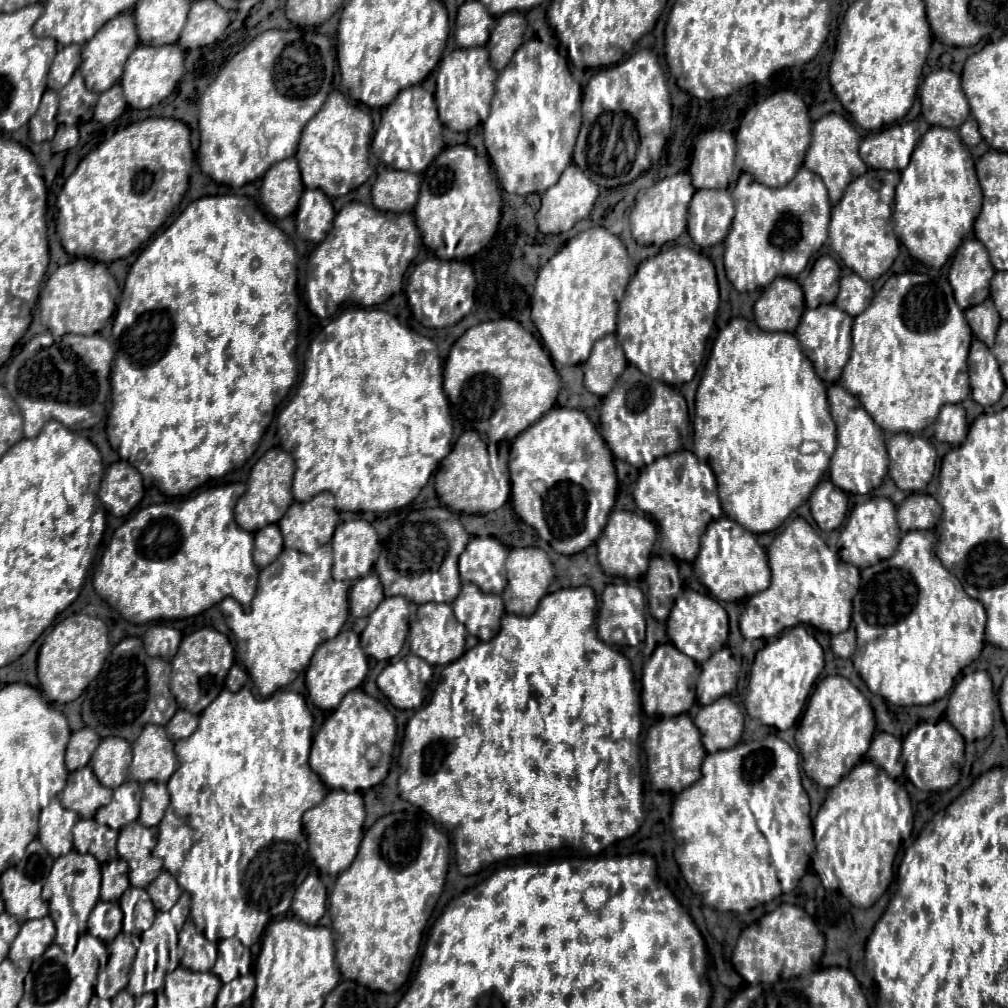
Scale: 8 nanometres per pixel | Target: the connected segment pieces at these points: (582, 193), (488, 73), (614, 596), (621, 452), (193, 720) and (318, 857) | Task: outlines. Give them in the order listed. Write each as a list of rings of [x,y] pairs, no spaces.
[[[569,164],[561,174],[559,182],[541,194],[541,208],[537,212],[539,230],[543,234],[561,234],[571,230],[579,220],[589,216],[597,196],[599,196],[599,186],[593,180],[589,180],[575,164]]]
[[[485,48],[453,50],[439,64],[436,73],[435,102],[443,124],[455,132],[465,132],[485,122],[489,116],[491,96],[495,94],[497,72],[489,66],[489,52]]]
[[[627,582],[623,584],[609,584],[601,598],[601,612],[599,612],[599,638],[607,644],[617,646],[616,640],[623,640],[628,646],[636,646],[645,638],[645,598],[637,586]]]
[[[635,366],[625,368],[615,388],[603,398],[601,406],[601,436],[619,460],[635,468],[643,468],[659,456],[677,452],[681,448],[679,430],[687,428],[688,423],[684,397],[673,387],[643,376]]]
[[[177,710],[165,728],[167,728],[167,734],[171,736],[171,740],[181,740],[181,738],[191,736],[197,730],[197,722],[199,722],[199,718],[195,714],[191,714],[187,710]]]
[[[329,790],[321,804],[313,806],[303,814],[303,830],[309,842],[309,854],[323,874],[339,876],[351,866],[363,838],[363,822],[365,806],[359,792]]]

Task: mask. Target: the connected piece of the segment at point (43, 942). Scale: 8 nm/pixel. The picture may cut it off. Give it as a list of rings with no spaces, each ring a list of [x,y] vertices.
[[[49,916],[23,922],[8,954],[15,968],[23,972],[23,987],[26,972],[30,970],[35,958],[43,956],[43,952],[53,944],[53,938],[55,938],[55,924]]]

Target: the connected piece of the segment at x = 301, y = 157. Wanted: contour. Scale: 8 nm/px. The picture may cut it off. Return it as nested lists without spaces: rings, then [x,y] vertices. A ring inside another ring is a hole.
[[[331,92],[315,118],[301,132],[297,160],[305,188],[319,188],[329,198],[343,196],[359,188],[369,176],[369,146],[373,138],[373,122],[367,112],[347,102],[341,92]]]

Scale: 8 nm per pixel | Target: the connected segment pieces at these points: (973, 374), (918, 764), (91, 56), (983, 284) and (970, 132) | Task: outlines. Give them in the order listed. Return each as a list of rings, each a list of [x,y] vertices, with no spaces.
[[[973,340],[971,344],[969,380],[971,380],[973,400],[979,402],[981,406],[993,406],[1005,390],[999,364],[991,354],[991,350],[981,340]]]
[[[941,720],[936,724],[921,722],[903,739],[901,759],[904,763],[904,773],[920,789],[928,791],[949,790],[959,780],[961,764],[965,762],[964,752],[965,741],[963,736],[959,736],[959,732],[955,732],[955,728],[951,728],[951,724],[947,720]]]
[[[121,12],[115,18],[111,18],[109,22],[105,22],[103,28],[83,46],[83,52],[81,52],[83,62],[81,62],[79,70],[81,70],[81,74],[85,78],[85,86],[91,92],[101,94],[107,88],[111,88],[113,84],[117,84],[121,80],[127,56],[135,50],[137,44],[139,44],[139,38],[137,38],[135,20],[133,20],[131,12]]]
[[[977,238],[965,240],[953,256],[949,282],[955,292],[957,304],[965,310],[983,302],[989,296],[989,284],[995,270],[989,262],[989,254]]]
[[[969,118],[961,128],[959,128],[959,134],[963,138],[963,144],[973,148],[981,142],[981,134],[979,134],[979,126],[977,126],[977,120],[975,118]]]

